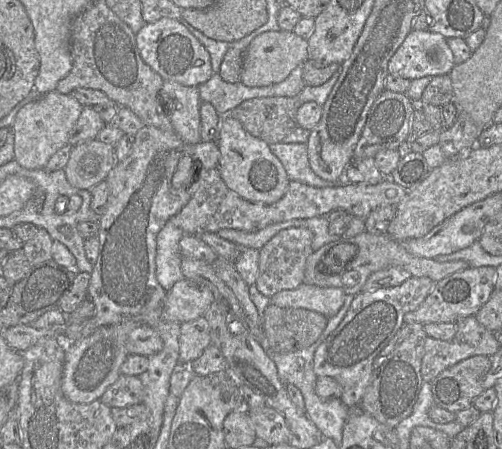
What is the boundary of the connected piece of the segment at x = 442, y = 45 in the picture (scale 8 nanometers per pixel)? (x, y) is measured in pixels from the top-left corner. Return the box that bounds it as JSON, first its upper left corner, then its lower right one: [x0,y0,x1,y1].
[388,30,454,81]

